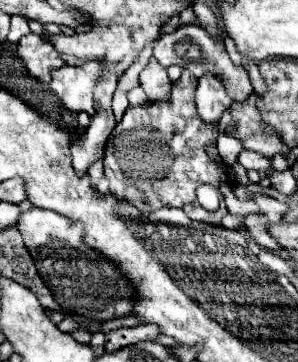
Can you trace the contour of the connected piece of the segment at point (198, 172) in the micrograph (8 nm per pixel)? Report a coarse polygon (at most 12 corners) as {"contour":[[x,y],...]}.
{"contour":[[188,70],[170,102],[130,106],[106,144],[110,192],[142,214],[218,224],[220,184]]}

